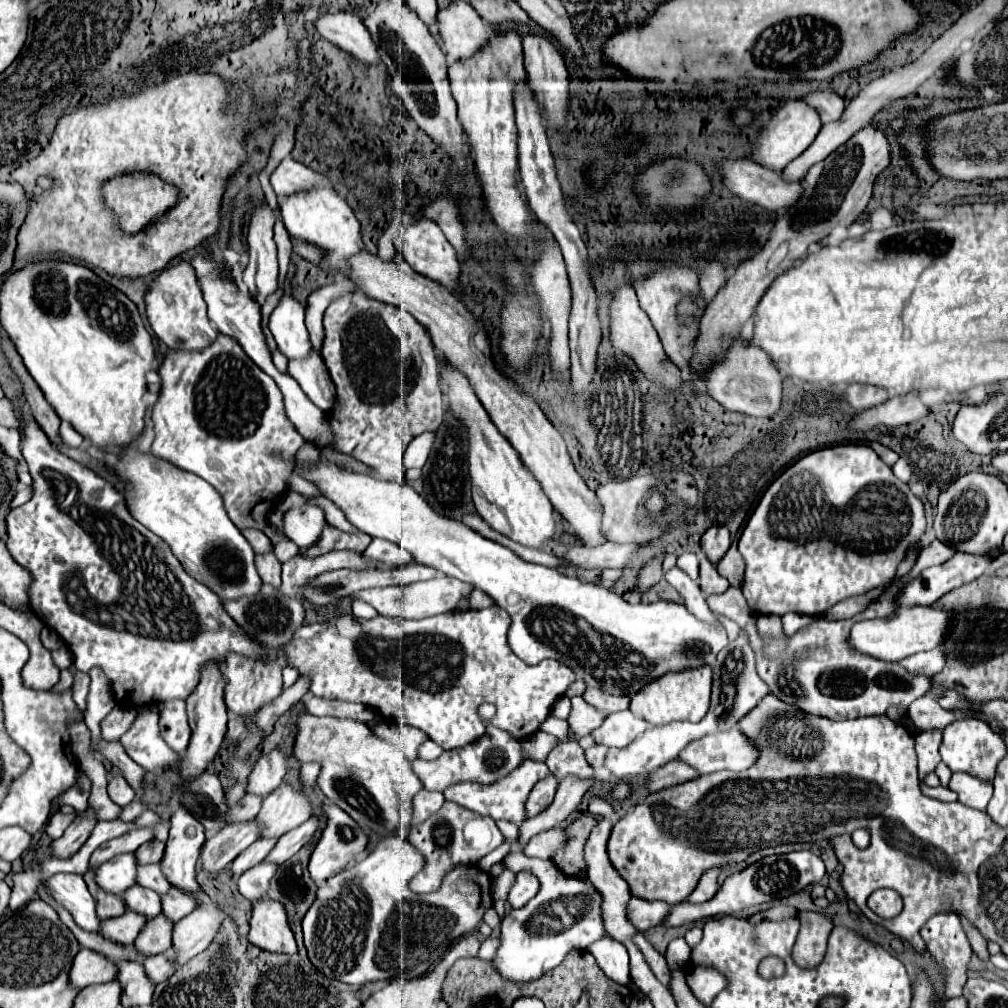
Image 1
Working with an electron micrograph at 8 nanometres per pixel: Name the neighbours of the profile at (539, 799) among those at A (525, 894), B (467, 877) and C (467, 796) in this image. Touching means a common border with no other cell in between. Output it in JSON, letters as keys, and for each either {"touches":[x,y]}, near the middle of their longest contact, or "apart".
{"A":"apart","B":"apart","C":{"touches":[531,792]}}

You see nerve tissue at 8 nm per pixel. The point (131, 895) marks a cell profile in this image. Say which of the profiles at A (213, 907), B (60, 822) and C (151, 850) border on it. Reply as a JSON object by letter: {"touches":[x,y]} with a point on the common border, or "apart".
{"A":"apart","B":"apart","C":"apart"}

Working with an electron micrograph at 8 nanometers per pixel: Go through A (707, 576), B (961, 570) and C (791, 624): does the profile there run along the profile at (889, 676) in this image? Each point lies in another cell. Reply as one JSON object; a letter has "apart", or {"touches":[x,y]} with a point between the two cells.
{"A":{"touches":[719,593]},"B":{"touches":[919,574]},"C":{"touches":[803,627]}}

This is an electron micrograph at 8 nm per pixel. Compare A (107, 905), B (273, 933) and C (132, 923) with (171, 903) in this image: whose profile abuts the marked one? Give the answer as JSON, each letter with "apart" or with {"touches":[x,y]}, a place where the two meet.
{"A":"apart","B":"apart","C":"apart"}

